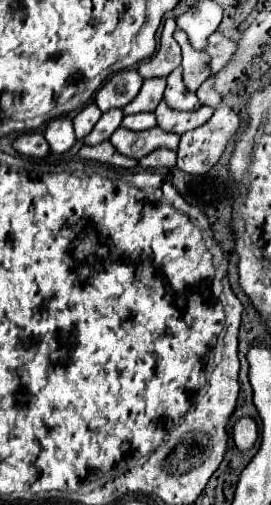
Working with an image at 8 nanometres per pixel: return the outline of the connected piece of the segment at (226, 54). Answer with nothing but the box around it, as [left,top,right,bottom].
[207,33,237,73]

